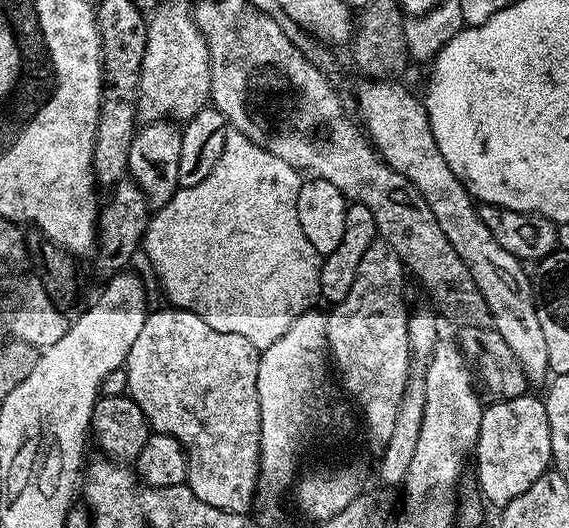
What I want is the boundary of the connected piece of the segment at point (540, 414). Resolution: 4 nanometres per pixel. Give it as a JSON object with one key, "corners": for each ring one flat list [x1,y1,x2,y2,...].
{"corners":[[528,394,512,400,497,400,484,407,479,440,473,449,473,468,475,464,475,472,479,475,480,490,478,491,488,505,502,506,513,502,517,494,525,494,525,490,529,490,529,486,533,486,533,482,537,482,537,478,541,478,541,474,548,471,551,463,551,435,547,405,540,397,538,400,534,394]]}

